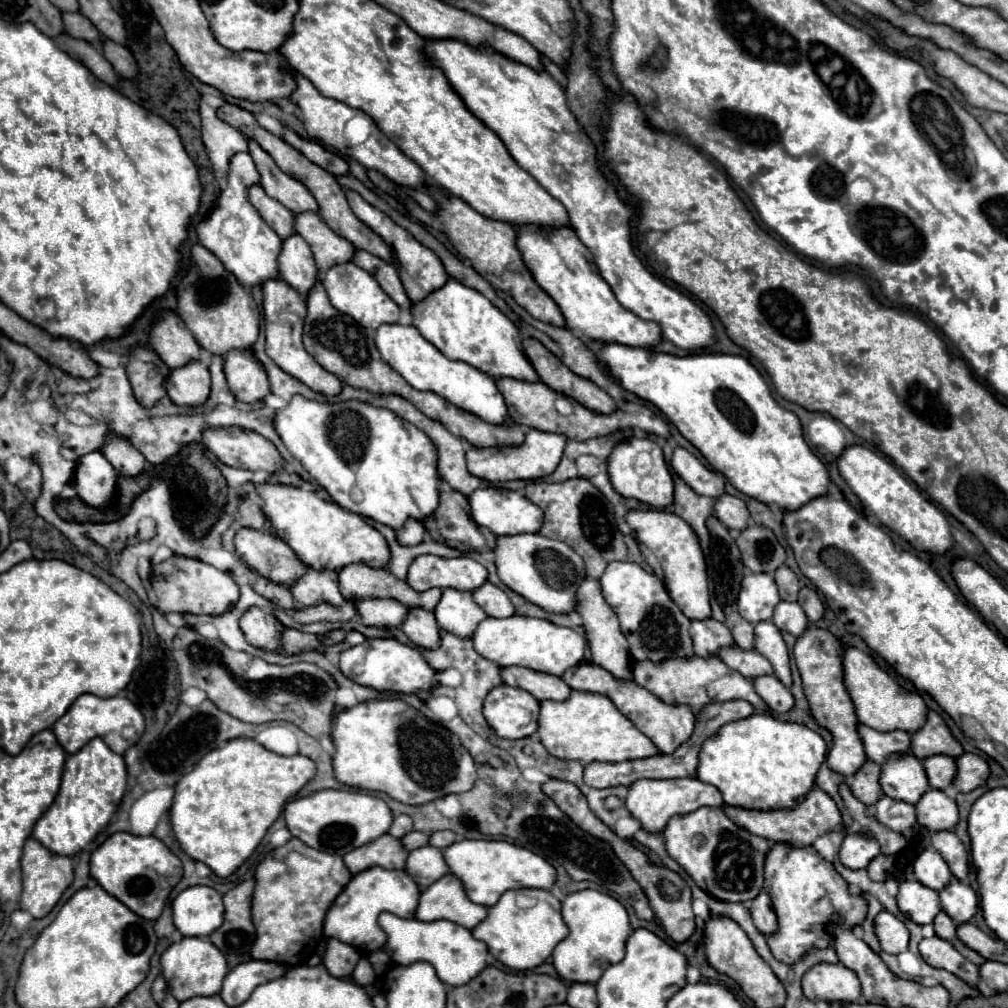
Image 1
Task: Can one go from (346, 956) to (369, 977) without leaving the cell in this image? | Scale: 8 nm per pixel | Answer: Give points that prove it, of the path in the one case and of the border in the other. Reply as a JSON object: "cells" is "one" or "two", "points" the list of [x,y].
{"cells":"two","points":[[351,979],[353,971],[357,966],[357,963],[362,959],[362,956],[364,954]]}

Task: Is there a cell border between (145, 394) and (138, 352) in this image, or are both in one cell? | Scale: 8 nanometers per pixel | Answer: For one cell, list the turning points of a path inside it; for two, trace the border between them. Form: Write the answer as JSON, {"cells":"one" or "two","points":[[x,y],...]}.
{"cells":"one","points":[[144,385],[138,365]]}

